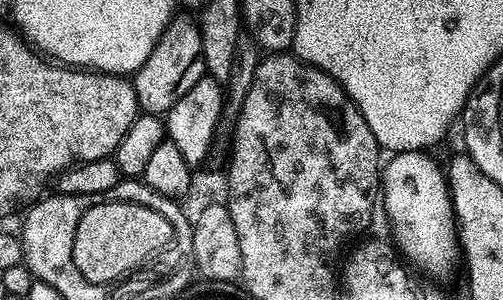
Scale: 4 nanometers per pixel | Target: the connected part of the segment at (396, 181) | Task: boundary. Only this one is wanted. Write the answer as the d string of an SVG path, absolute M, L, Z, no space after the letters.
M425 150L390 155L383 164L379 192L383 200L385 196L385 216L393 231L391 240L400 255L429 276L445 276L459 260L459 229L446 173L429 155Z

